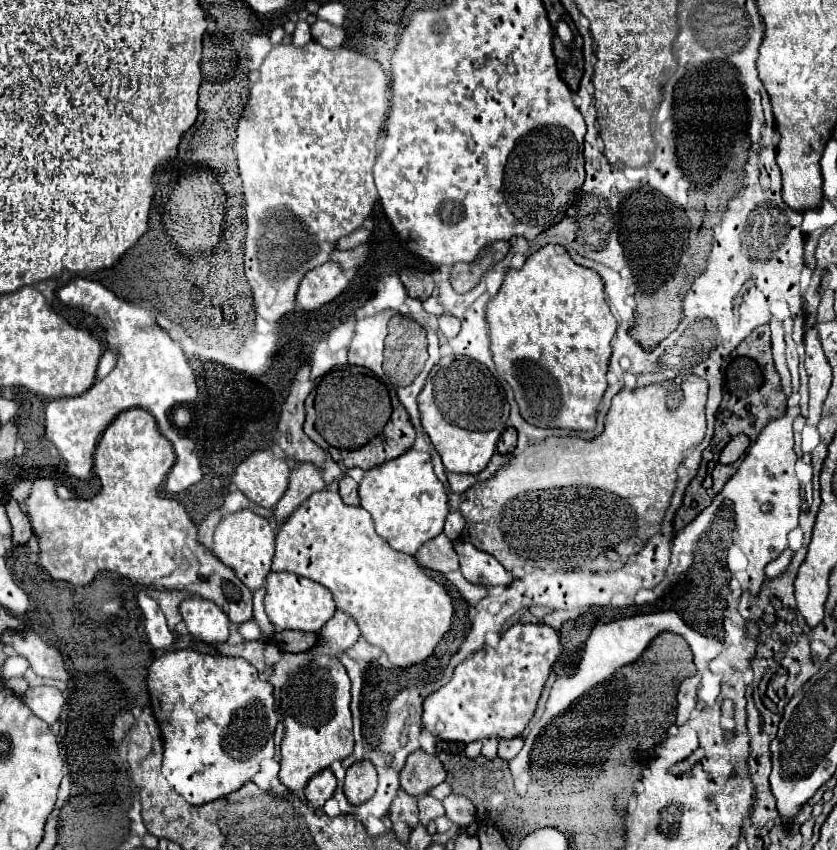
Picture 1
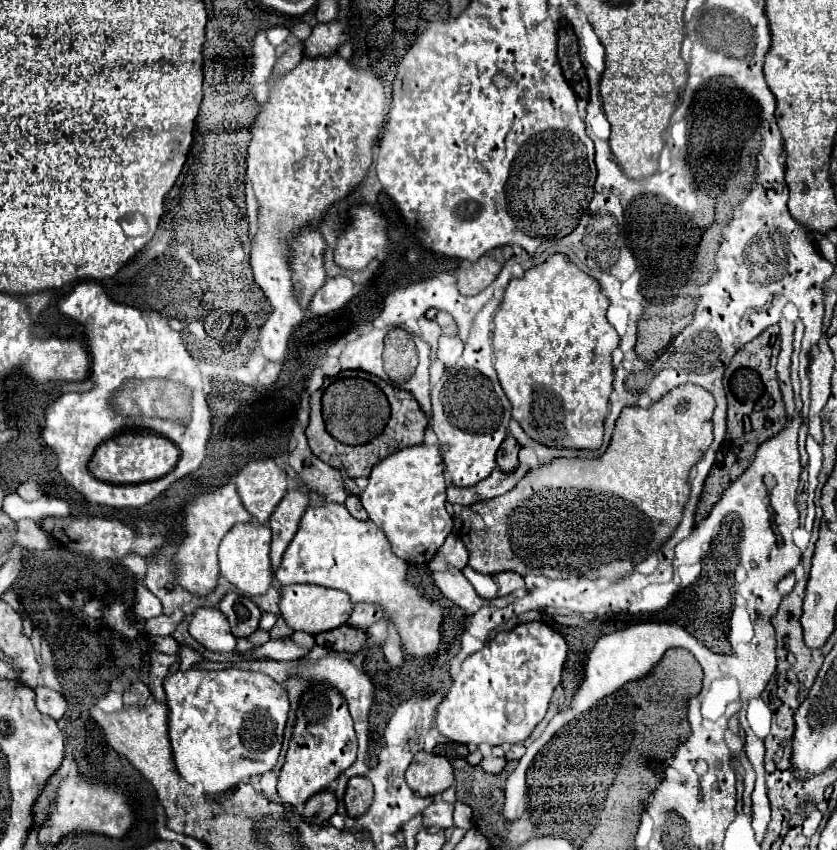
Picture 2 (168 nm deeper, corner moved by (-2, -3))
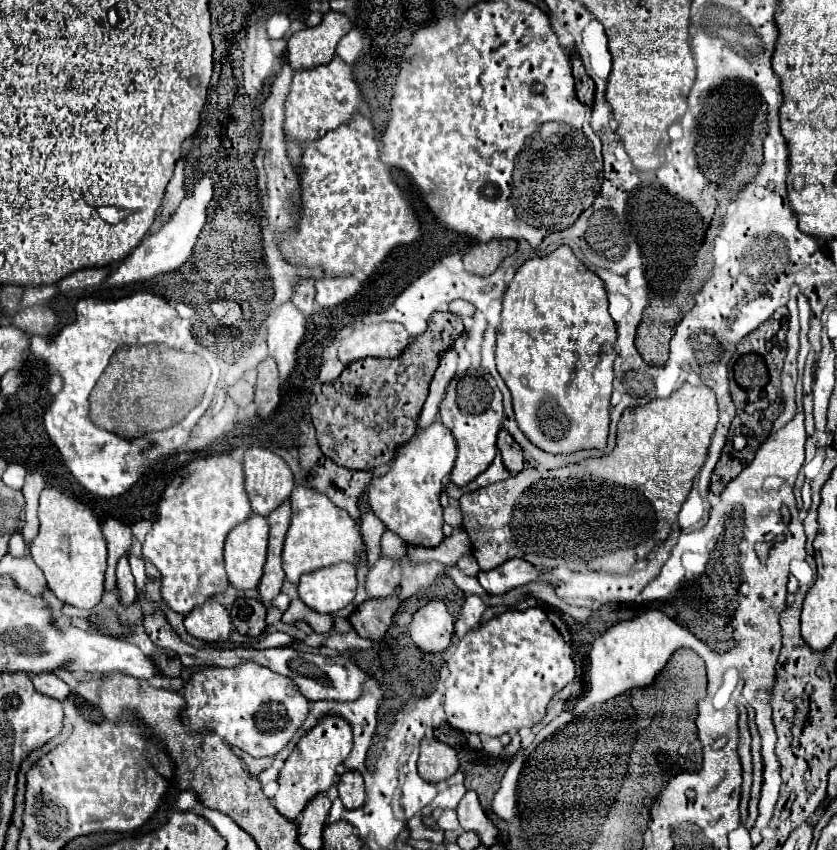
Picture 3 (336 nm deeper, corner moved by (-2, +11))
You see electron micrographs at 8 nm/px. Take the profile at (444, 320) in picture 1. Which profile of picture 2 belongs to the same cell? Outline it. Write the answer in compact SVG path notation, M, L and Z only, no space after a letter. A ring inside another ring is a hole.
M442 334L440 336L440 344L438 344L438 358L444 362L444 366L454 366L456 360L462 356L462 340L460 336L448 336Z

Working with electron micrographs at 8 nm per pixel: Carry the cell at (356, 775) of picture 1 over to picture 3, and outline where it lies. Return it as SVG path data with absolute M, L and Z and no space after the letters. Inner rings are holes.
M344 772L338 782L338 796L348 810L356 810L364 804L364 780L358 772Z

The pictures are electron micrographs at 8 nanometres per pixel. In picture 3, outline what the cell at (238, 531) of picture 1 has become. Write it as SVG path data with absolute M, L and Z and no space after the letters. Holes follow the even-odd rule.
M252 514L226 538L224 558L228 580L236 590L256 588L262 578L268 548L268 520Z

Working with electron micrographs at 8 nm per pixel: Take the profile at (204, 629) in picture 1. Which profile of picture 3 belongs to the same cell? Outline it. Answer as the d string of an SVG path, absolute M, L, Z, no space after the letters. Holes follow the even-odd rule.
M206 602L194 608L186 616L184 626L190 636L204 642L224 642L234 632L228 610L218 602Z

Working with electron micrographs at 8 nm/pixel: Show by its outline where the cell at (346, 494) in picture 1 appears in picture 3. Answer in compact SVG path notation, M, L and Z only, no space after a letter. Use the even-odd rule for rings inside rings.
M362 506L360 510L362 510L362 538L366 544L366 560L368 566L374 566L374 562L380 558L380 538L384 526L368 506Z

